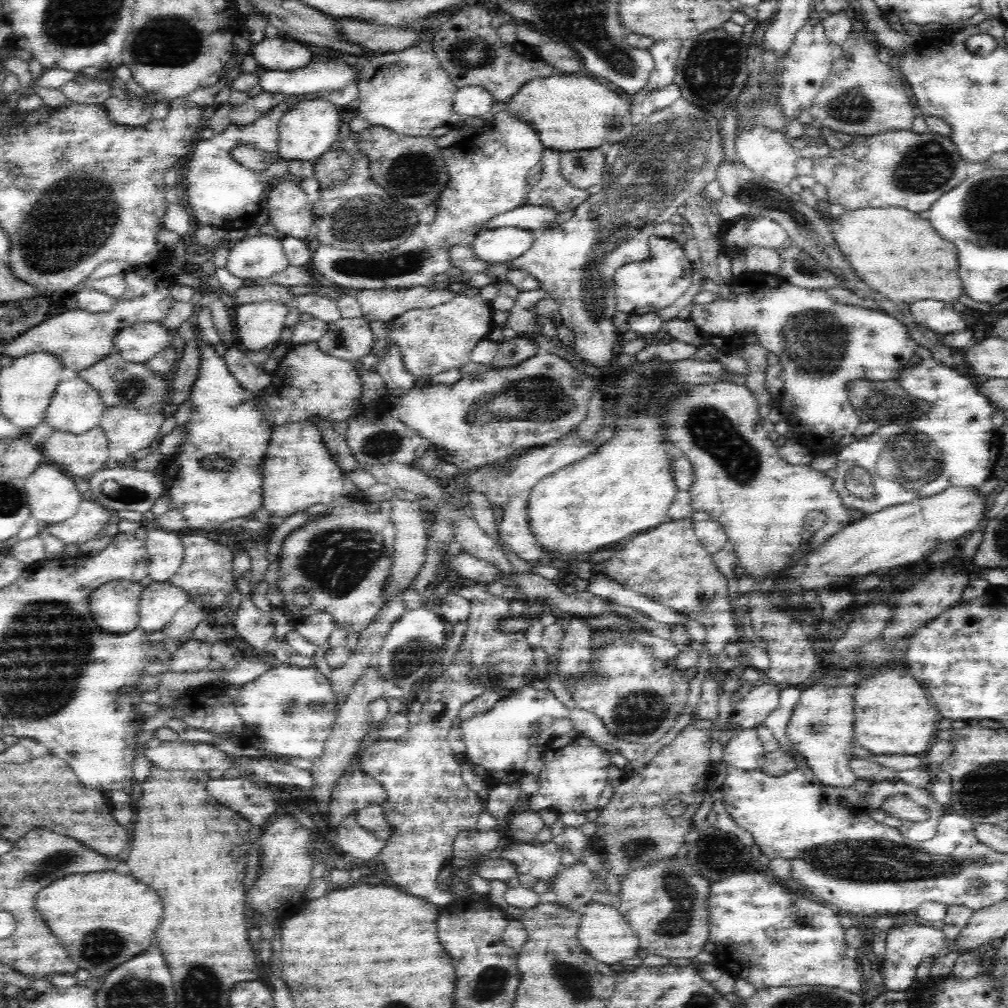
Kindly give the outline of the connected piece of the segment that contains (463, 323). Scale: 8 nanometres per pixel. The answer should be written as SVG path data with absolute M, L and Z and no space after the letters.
M462 287L448 302L407 310L392 320L394 345L398 347L404 370L412 376L416 385L431 384L434 376L459 370L471 362L474 348L493 328L490 305L482 295Z

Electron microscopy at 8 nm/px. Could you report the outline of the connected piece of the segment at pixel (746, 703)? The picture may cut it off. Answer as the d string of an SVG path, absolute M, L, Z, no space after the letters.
M763 683L745 692L744 700L732 710L730 721L742 725L742 728L758 727L764 724L766 717L779 705L783 686L776 683Z

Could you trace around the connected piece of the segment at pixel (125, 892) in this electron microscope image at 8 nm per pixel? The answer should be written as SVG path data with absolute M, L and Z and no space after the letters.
M101 871L100 874L72 874L62 878L60 882L54 882L51 886L38 892L35 898L36 910L46 924L50 926L51 934L58 936L68 950L68 956L74 960L74 964L80 970L90 972L94 978L102 978L110 974L116 966L132 960L136 954L142 954L148 950L148 946L154 944L156 930L164 918L162 904L156 896L156 892L140 882L136 882L132 876L120 876L116 871Z

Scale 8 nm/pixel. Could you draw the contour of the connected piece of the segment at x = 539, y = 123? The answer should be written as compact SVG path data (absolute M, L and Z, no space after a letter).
M554 73L548 78L532 79L504 105L528 122L529 127L539 134L546 150L600 149L602 144L624 141L635 129L629 99L596 81L596 77L585 74Z

